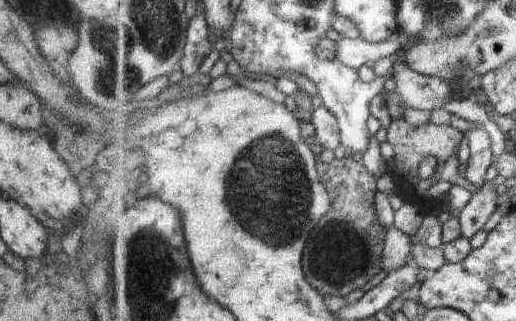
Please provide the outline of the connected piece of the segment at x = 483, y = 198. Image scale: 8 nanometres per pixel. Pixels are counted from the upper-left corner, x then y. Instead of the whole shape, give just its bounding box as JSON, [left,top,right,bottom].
[459,182,497,239]

